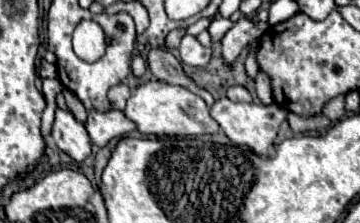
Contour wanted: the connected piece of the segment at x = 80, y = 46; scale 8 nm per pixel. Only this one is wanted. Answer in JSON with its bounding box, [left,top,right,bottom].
[72,20,106,63]

